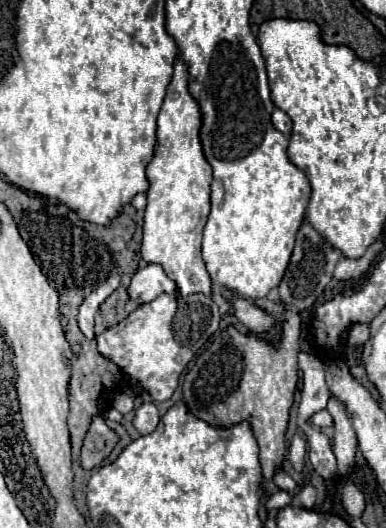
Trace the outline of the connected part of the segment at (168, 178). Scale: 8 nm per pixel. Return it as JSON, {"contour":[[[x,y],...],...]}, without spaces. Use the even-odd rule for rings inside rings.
{"contour":[[[177,60],[173,80],[157,118],[157,144],[151,162],[147,164],[147,206],[143,222],[141,258],[161,264],[169,278],[177,284],[177,296],[205,294],[211,296],[211,278],[201,258],[201,232],[209,216],[209,186],[213,170],[201,154],[199,142],[201,112],[187,90],[187,66]]]}

